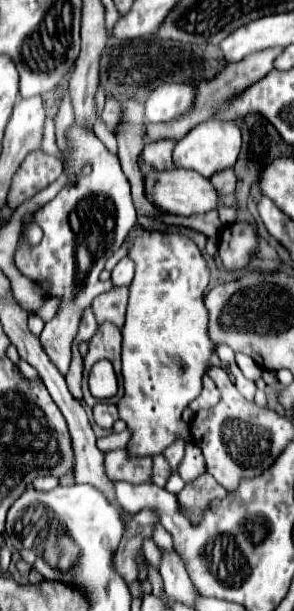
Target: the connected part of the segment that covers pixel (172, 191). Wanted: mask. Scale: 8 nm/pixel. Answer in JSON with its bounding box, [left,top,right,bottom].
[145,168,219,216]

